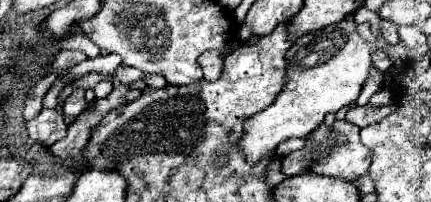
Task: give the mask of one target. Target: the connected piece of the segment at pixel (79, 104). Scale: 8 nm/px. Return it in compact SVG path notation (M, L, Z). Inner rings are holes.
M74 90L68 98L66 98L66 102L64 102L64 106L62 106L62 112L64 112L64 116L78 116L84 108L86 108L86 98L84 98L84 90Z

